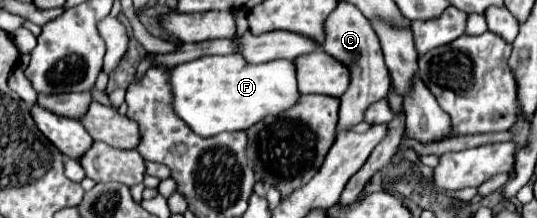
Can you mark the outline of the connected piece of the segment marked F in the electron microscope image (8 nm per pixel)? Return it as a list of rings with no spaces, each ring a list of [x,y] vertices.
[[[210,55],[182,65],[168,73],[172,109],[200,137],[214,137],[224,131],[246,131],[266,115],[278,115],[298,101],[294,63],[286,59],[246,65],[240,55]]]

